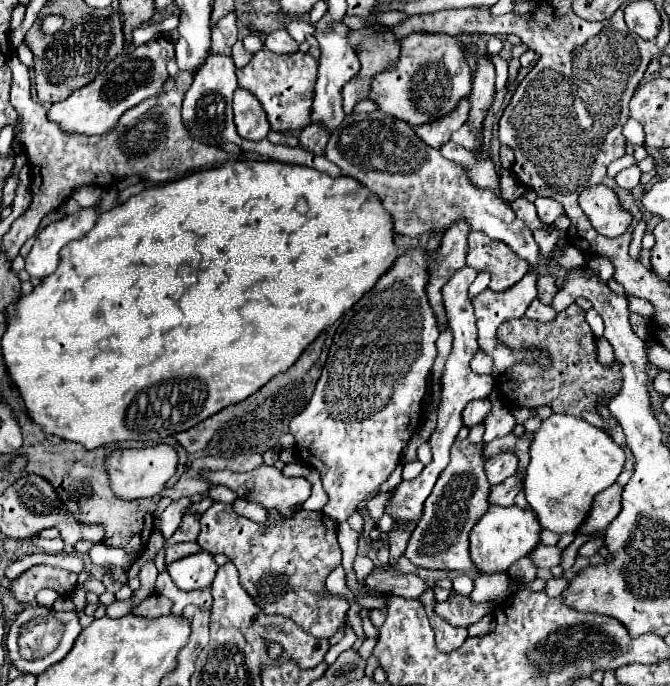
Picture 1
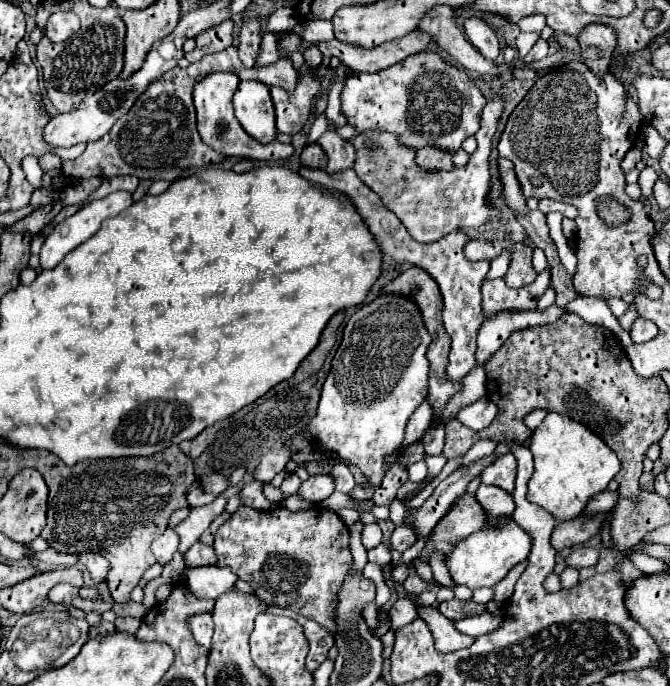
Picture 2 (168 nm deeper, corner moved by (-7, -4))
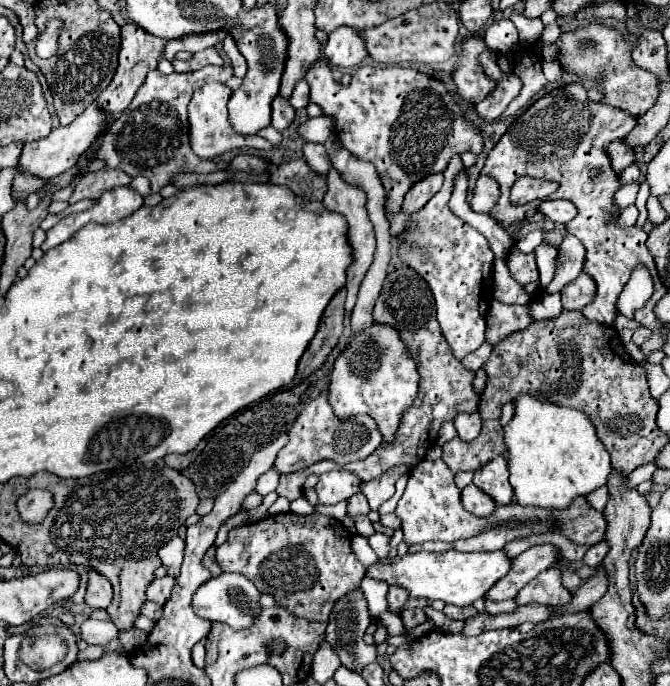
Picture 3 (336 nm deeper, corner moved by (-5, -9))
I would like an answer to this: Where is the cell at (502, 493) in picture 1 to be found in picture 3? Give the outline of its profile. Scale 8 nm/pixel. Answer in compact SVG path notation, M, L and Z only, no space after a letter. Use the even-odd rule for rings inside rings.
M469 485L469 487L465 487L463 491L461 491L461 503L463 503L463 507L469 511L469 513L473 513L473 515L477 515L477 517L489 517L493 511L495 511L495 503L493 503L493 499L489 499L481 489L477 489L475 485Z

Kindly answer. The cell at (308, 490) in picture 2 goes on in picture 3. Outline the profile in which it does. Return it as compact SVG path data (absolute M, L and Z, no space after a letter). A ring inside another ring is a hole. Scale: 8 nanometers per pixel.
M329 471L319 477L317 495L321 503L339 503L349 501L355 493L361 493L361 479L347 471Z

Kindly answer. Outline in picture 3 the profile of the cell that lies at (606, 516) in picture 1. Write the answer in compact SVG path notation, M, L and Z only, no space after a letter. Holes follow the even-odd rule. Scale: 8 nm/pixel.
M535 545L515 557L511 561L511 569L505 577L501 577L487 593L487 601L505 601L513 599L531 579L535 579L541 571L549 569L557 561L557 547L553 545Z

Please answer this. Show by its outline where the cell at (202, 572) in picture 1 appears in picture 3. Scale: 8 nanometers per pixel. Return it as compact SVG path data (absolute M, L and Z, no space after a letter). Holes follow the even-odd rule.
M221 573L219 577L213 577L205 585L199 587L199 591L193 597L193 611L197 617L207 619L211 623L219 621L219 623L227 623L233 629L245 629L255 623L257 611L261 611L259 597L261 597L261 593L249 579L245 579L245 575Z

